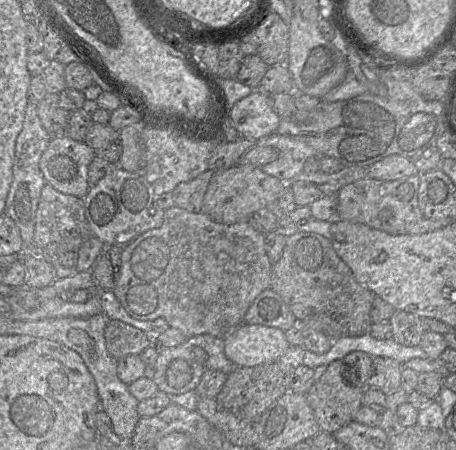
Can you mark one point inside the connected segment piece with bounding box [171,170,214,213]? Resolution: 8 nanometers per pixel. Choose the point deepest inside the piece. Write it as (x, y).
(189, 195)

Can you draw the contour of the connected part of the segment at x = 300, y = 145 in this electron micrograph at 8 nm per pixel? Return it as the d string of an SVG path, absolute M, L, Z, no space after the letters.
M275 132L263 140L258 140L256 145L270 146L278 151L278 158L261 169L284 183L290 183L303 172L305 162L316 155L316 150L302 136L280 135Z

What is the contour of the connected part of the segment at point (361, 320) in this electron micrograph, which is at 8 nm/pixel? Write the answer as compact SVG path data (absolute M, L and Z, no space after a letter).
M298 232L287 236L281 258L272 266L271 286L288 305L297 321L324 313L336 319L343 326L343 336L360 336L369 333L372 325L371 308L375 294L360 284L349 266L338 256L332 241L313 232Z

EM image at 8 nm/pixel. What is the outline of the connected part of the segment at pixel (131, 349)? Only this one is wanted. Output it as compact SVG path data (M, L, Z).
M110 320L105 328L108 352L119 360L125 356L139 355L150 346L144 331L120 320Z

